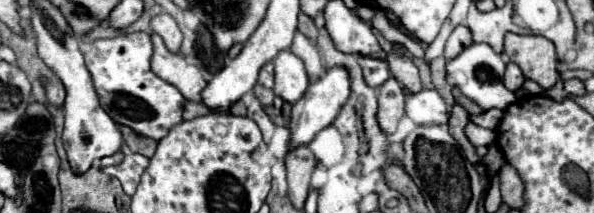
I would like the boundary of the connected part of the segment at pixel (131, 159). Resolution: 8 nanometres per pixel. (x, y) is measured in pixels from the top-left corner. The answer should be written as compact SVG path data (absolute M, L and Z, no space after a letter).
M127 152L125 160L119 166L107 166L107 168L103 168L103 172L109 176L115 176L121 182L123 190L129 196L133 196L137 190L137 184L141 180L141 174L145 172L147 166L149 166L149 158L145 158L141 154Z

